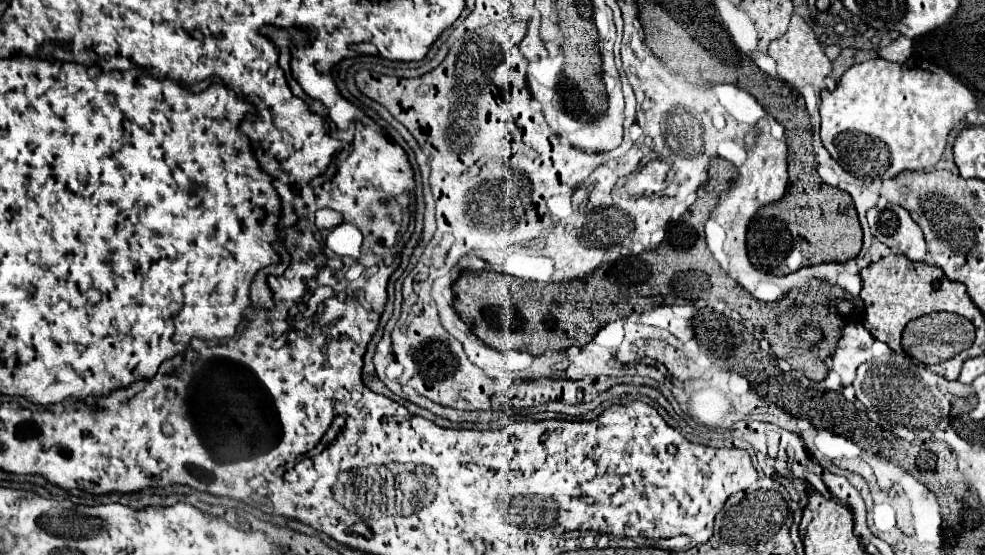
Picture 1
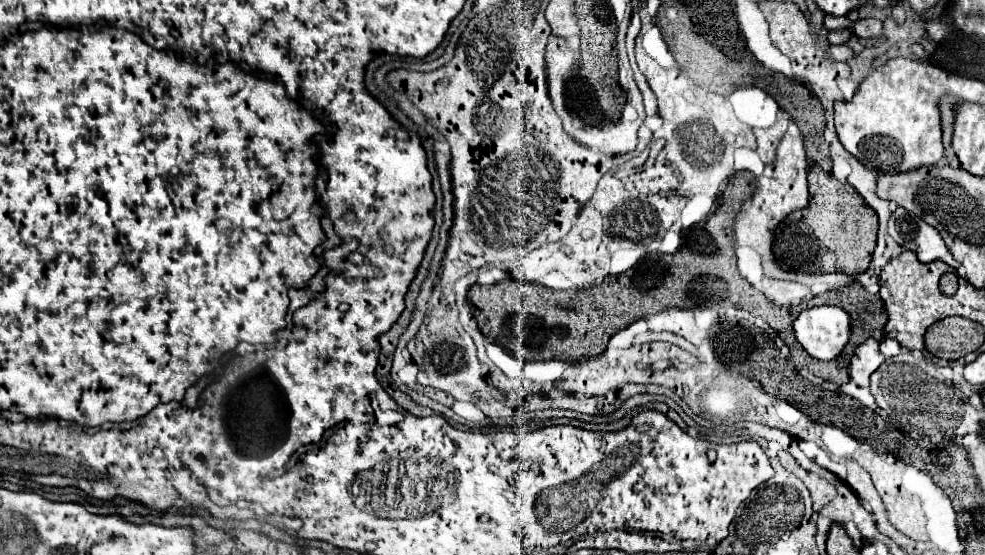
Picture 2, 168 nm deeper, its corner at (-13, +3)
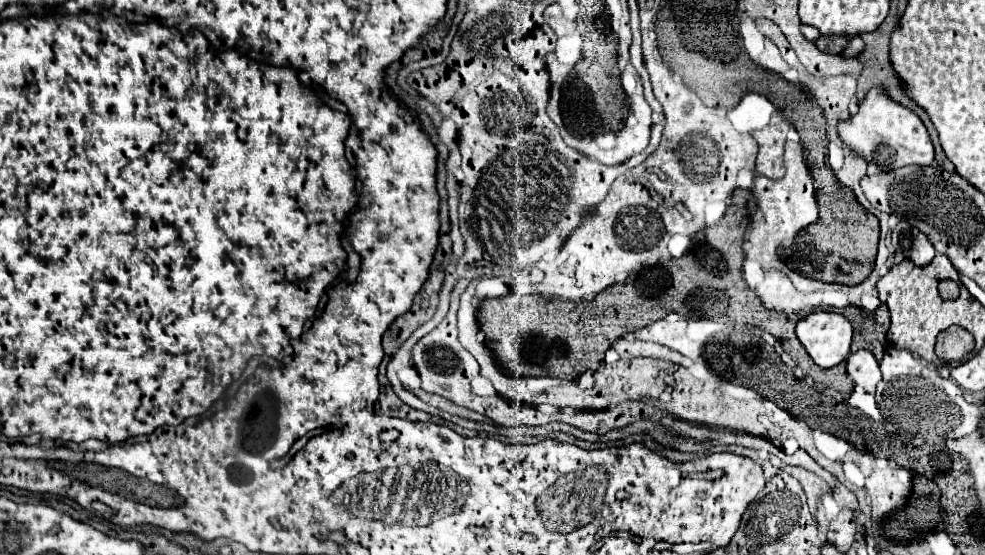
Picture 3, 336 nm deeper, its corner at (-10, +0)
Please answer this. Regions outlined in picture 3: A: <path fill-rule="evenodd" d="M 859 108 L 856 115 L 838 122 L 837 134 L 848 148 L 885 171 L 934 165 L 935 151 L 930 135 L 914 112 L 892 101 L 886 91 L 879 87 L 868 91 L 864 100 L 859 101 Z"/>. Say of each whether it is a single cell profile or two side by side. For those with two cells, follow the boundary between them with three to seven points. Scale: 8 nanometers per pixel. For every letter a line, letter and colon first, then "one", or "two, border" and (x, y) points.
A: one

